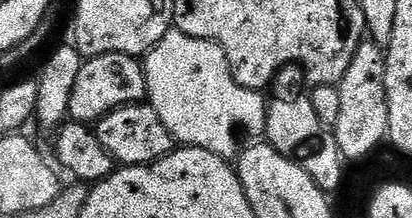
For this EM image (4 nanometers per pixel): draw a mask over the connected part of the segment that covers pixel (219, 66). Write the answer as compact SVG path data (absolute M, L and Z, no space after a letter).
M172 28L145 56L143 71L147 77L149 105L157 112L161 124L169 128L176 143L205 148L209 152L231 160L241 150L239 130L243 134L248 134L251 140L259 140L266 135L268 103L263 102L264 95L258 90L245 88L237 84L237 80L233 80L225 52L216 42L194 38Z

